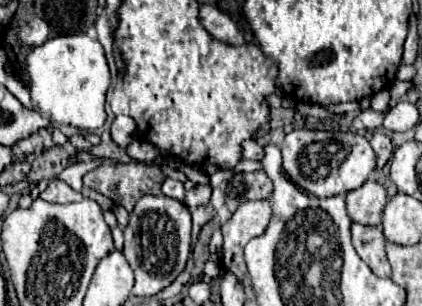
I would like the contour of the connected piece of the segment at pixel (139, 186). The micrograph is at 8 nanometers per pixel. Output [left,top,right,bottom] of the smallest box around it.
[84,164,166,212]

